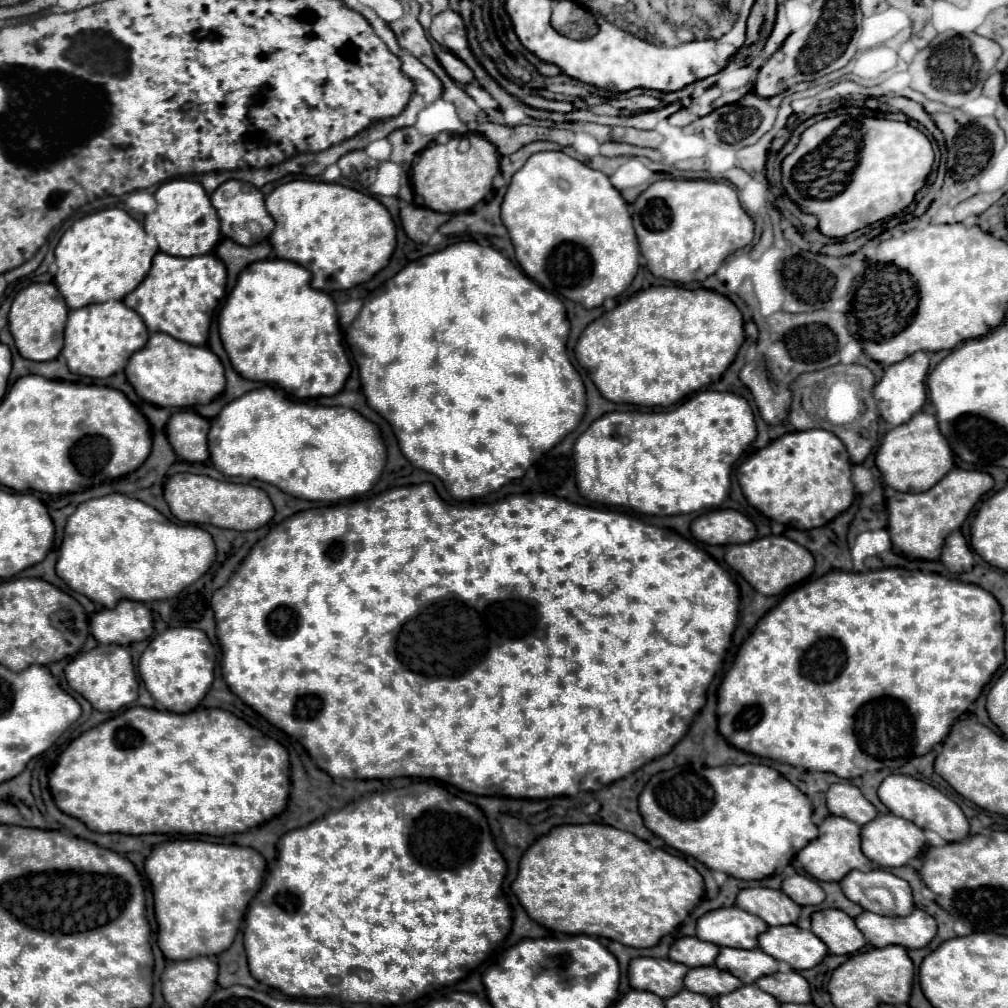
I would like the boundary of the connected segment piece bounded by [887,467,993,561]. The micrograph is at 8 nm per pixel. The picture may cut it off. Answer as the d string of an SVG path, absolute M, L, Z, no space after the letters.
M955 467L941 479L935 487L921 493L895 493L887 499L889 525L887 531L891 535L893 547L909 557L937 561L941 555L941 547L945 537L959 529L967 519L973 505L993 487L993 477L983 471L965 471Z

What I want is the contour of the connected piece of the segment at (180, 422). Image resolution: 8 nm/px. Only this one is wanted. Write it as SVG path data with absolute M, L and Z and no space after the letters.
M177 411L167 423L167 437L173 451L189 463L203 463L209 459L207 431L209 421L193 411Z

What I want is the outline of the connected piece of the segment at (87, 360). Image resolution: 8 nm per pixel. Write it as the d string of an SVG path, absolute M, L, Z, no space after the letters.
M107 301L97 305L87 305L75 311L69 311L69 321L65 327L65 345L61 355L71 373L105 379L115 373L121 373L127 365L127 359L145 347L149 339L149 331L123 301Z

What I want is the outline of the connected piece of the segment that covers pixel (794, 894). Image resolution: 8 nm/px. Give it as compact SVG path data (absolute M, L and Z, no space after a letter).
M791 875L783 879L781 889L799 905L819 905L825 899L825 891L819 887L815 879L805 875Z

